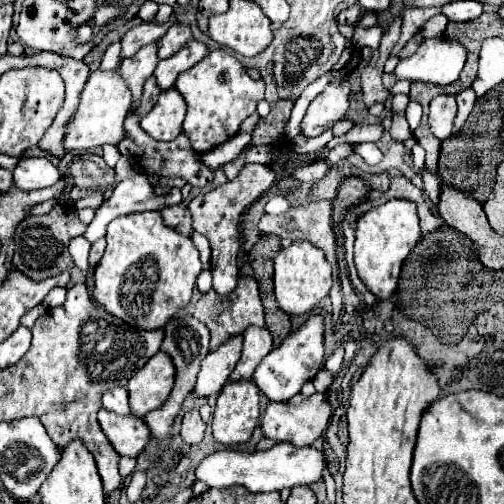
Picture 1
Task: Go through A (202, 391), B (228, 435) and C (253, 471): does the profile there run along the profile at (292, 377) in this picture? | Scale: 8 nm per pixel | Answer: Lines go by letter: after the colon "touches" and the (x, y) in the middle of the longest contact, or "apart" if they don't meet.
A: apart
B: touches (257, 385)
C: apart

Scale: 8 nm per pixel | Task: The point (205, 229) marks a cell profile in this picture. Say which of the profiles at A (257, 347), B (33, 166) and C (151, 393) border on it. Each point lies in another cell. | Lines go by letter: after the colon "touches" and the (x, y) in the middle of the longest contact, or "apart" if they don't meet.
A: apart
B: apart
C: apart

